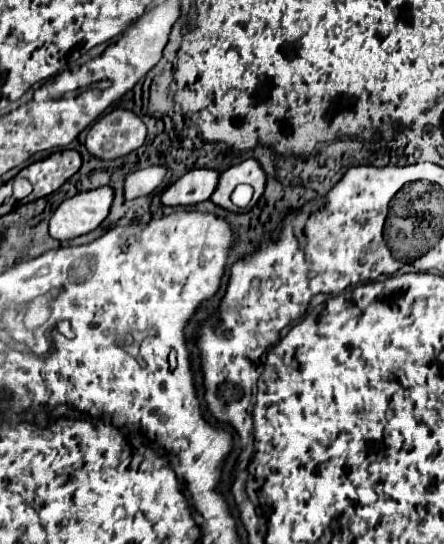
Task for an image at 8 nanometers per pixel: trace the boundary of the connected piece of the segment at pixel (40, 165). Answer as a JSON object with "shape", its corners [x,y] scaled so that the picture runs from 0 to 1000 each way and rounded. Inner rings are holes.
{"shape":[[[133,278],[110,285],[97,296],[83,296],[47,314],[47,325],[61,325],[74,340],[65,369],[101,362],[128,351],[160,322],[182,307],[182,285],[173,278]]]}

